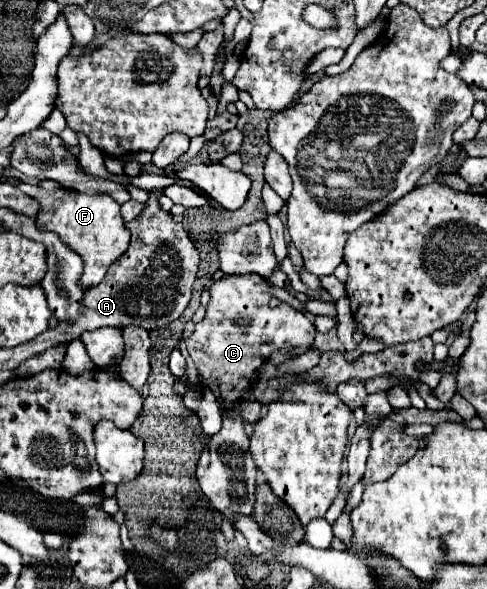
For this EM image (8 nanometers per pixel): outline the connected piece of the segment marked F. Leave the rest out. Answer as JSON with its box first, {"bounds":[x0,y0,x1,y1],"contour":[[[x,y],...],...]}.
{"bounds":[20,183,130,287],"contour":[[[22,183],[20,185],[24,193],[36,197],[40,203],[40,213],[36,217],[38,227],[56,231],[64,243],[68,243],[82,259],[84,259],[84,273],[80,277],[82,287],[94,287],[98,285],[110,263],[114,263],[126,249],[130,241],[130,233],[126,229],[126,223],[120,213],[120,203],[114,201],[108,193],[96,193],[86,195],[82,191],[60,187],[48,197],[48,191],[44,191],[40,185]]]}

